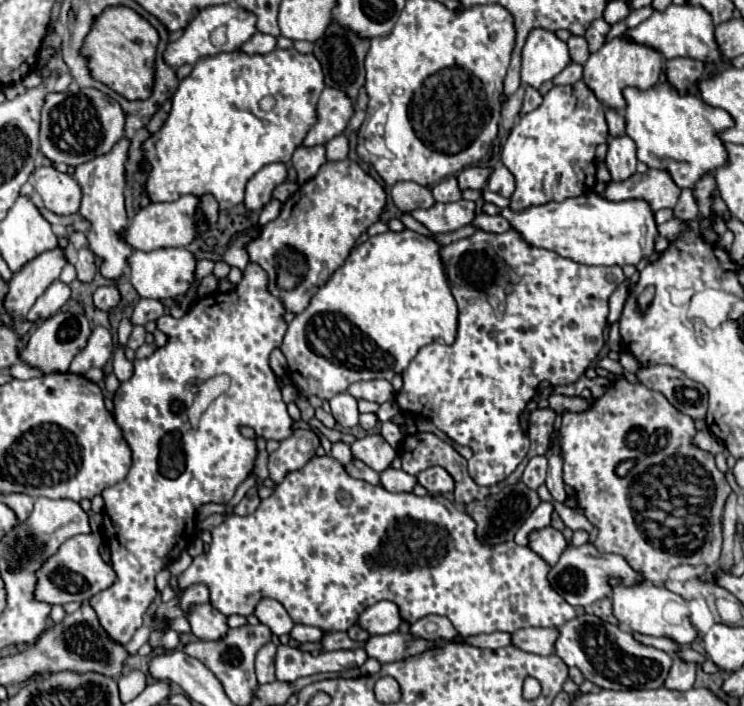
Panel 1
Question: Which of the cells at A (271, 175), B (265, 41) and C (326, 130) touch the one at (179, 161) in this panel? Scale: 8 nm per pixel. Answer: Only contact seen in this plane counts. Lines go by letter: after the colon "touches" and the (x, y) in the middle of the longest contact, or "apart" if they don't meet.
A: touches (257, 172)
B: touches (256, 54)
C: touches (315, 116)

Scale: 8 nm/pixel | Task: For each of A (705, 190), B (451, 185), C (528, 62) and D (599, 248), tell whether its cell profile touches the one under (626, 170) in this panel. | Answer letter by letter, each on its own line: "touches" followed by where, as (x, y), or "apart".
A: apart
B: apart
C: apart
D: apart

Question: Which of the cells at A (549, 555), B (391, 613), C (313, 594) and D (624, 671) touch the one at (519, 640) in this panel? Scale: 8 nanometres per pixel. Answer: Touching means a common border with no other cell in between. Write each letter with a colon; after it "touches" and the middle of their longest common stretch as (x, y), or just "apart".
A: apart
B: apart
C: touches (536, 626)
D: touches (556, 640)

